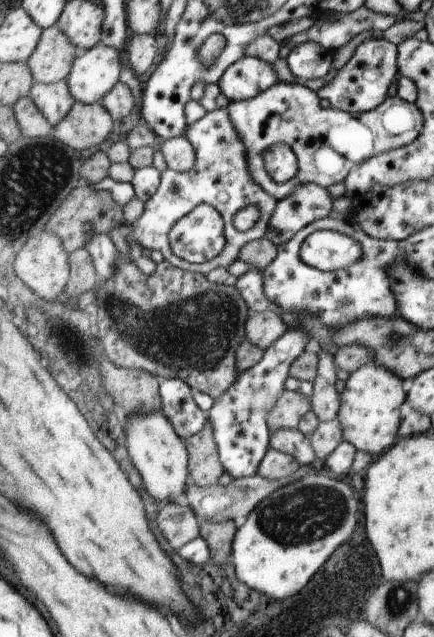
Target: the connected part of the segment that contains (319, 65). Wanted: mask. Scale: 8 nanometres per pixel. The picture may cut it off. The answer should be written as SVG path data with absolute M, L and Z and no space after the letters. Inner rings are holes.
M306 41L294 46L285 61L290 72L298 80L322 79L332 69L330 64L332 64L333 53L315 42Z

